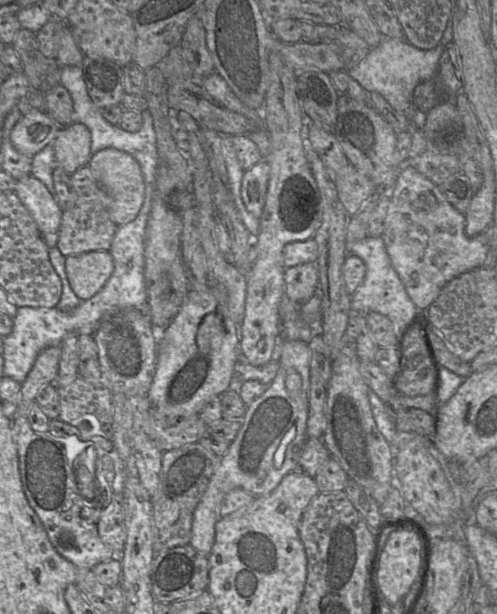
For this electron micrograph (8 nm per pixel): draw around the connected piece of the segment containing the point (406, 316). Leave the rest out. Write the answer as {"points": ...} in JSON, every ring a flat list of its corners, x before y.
{"points":[[381,236,365,237,349,247,349,254,358,256,366,266,366,274,362,283,350,295,351,310,363,314,378,312,387,316,393,323,396,335,399,336,402,330,413,324,424,311,420,311,415,306,406,292,398,274,392,267,383,238]]}

